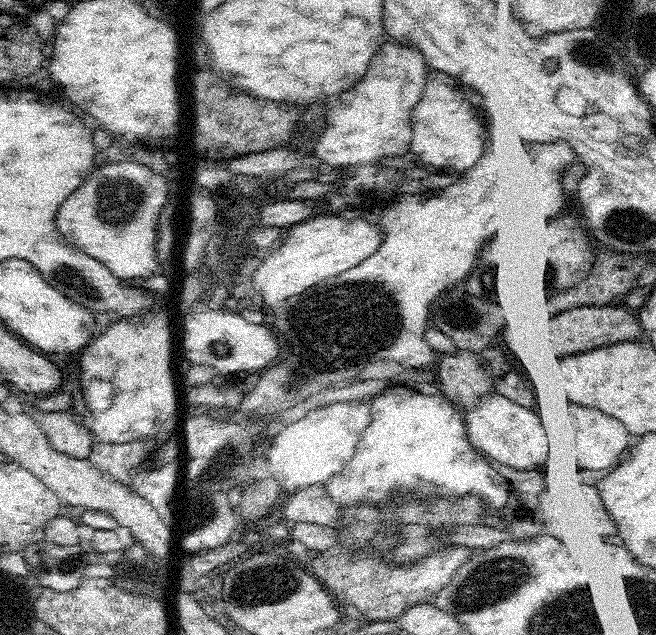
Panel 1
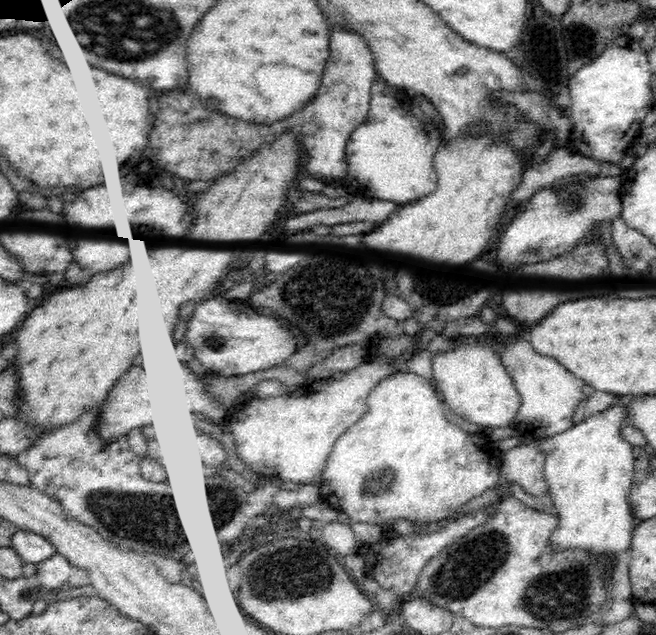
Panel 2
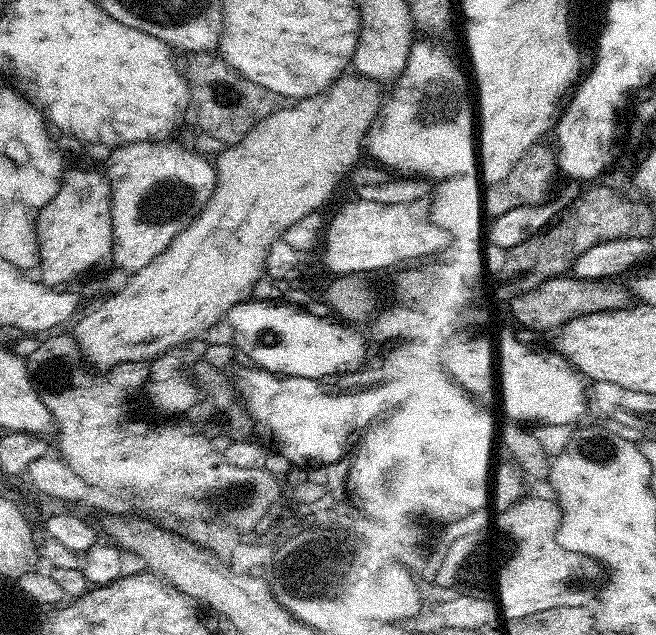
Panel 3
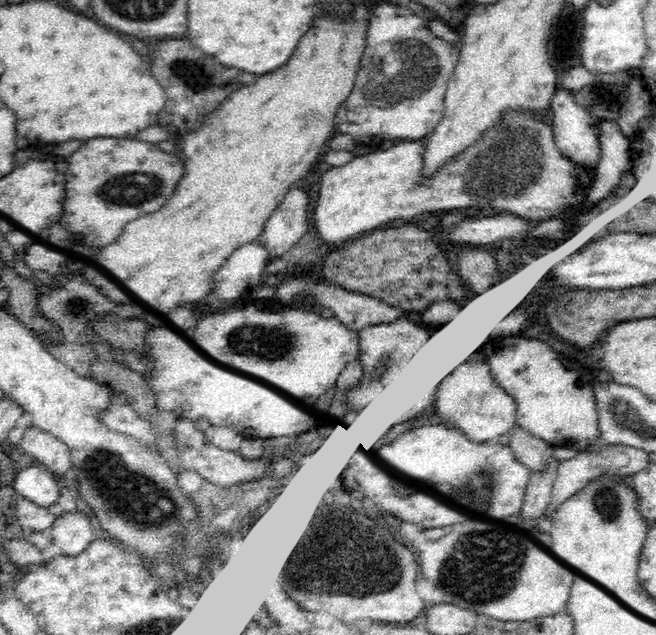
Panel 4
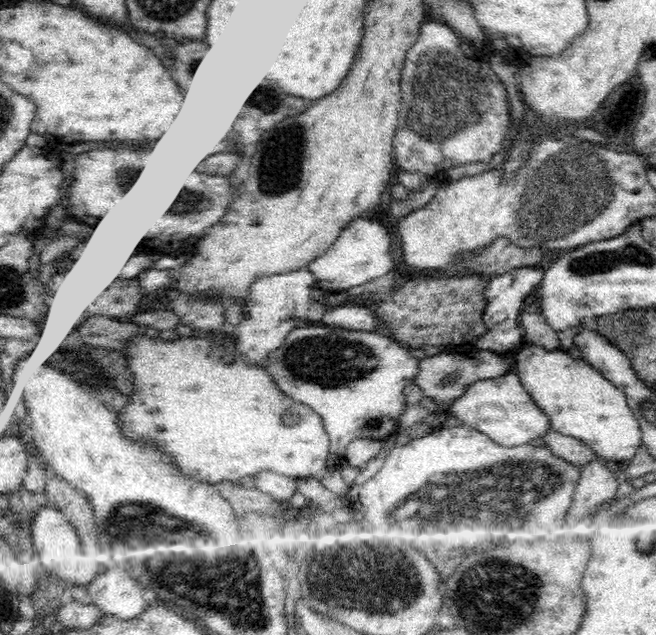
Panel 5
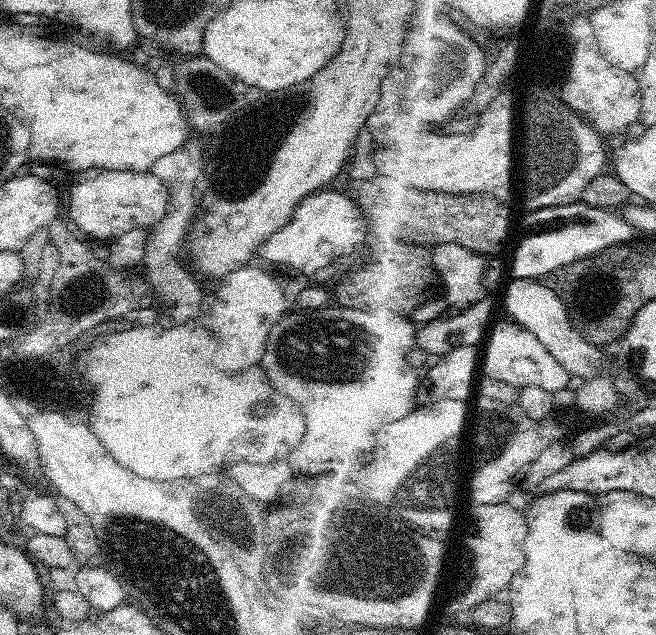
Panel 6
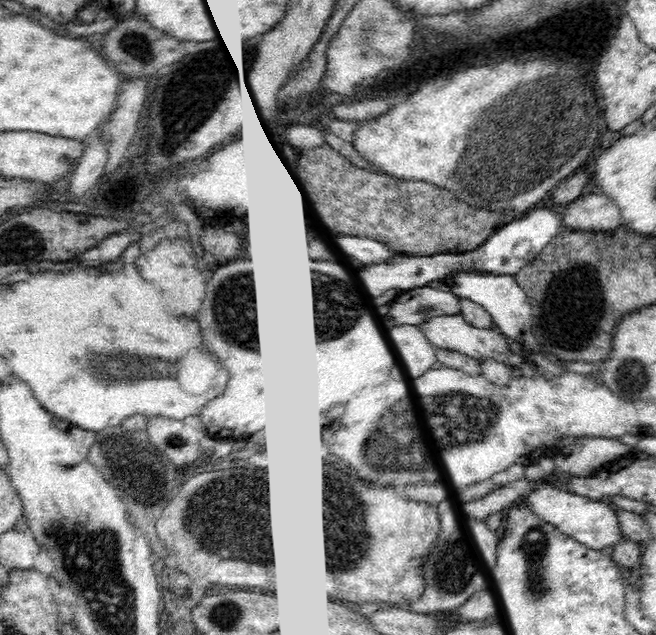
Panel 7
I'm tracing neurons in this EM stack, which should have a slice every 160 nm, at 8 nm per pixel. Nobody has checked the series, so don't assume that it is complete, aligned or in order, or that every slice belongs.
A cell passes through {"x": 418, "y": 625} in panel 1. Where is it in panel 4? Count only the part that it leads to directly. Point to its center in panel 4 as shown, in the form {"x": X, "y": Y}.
{"x": 448, "y": 621}

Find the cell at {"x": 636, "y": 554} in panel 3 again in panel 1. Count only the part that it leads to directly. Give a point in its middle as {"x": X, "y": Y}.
{"x": 645, "y": 500}

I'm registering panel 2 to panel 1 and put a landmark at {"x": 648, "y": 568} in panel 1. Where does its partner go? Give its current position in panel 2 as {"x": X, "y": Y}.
{"x": 599, "y": 536}

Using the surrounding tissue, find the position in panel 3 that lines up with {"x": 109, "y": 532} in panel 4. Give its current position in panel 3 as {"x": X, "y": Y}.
{"x": 137, "y": 572}

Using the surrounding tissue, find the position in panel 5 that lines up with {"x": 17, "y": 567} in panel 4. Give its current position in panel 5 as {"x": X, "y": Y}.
{"x": 54, "y": 618}

